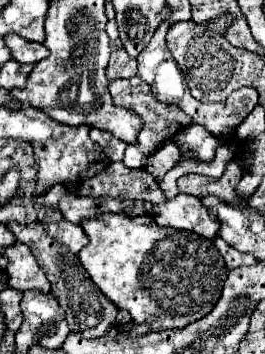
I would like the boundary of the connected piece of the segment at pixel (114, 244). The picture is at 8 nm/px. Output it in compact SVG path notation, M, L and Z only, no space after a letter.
M107 214L95 220L83 220L81 226L89 236L89 244L79 252L83 268L117 308L131 314L133 322L147 322L153 330L183 328L185 324L207 316L217 304L229 270L211 238L175 228L159 228L155 220L147 216L139 216L139 220L127 220L127 216Z

